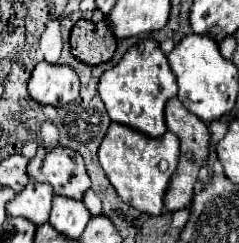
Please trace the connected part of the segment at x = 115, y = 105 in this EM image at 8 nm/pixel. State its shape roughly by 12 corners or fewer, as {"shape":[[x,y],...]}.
{"shape":[[154,40],[100,78],[114,122],[152,138],[178,86]]}

